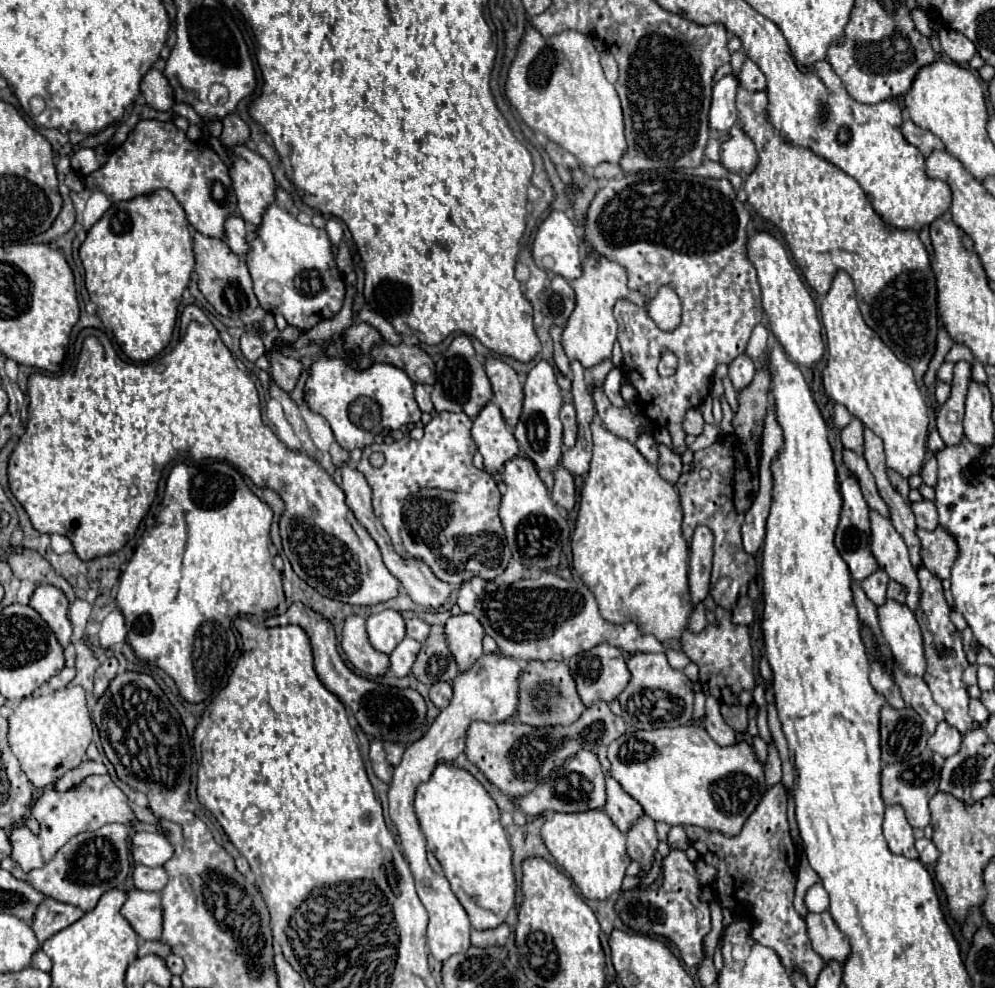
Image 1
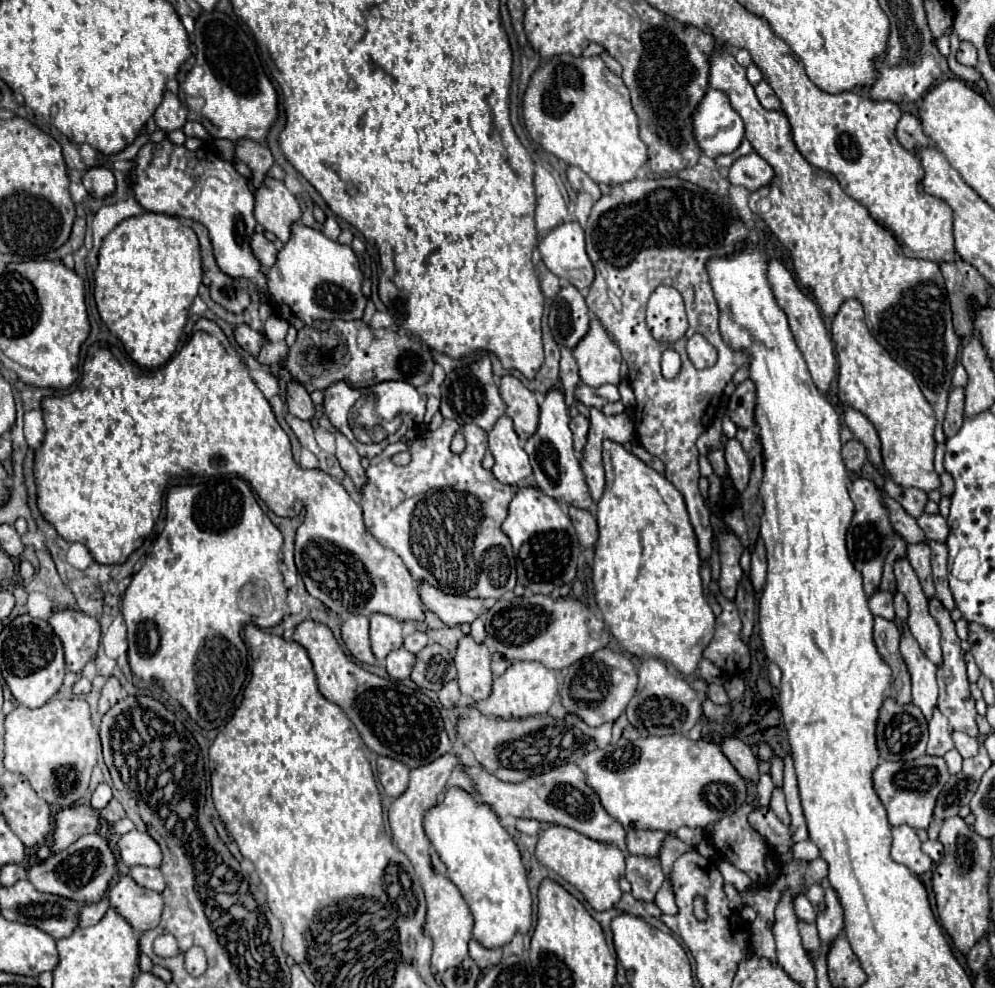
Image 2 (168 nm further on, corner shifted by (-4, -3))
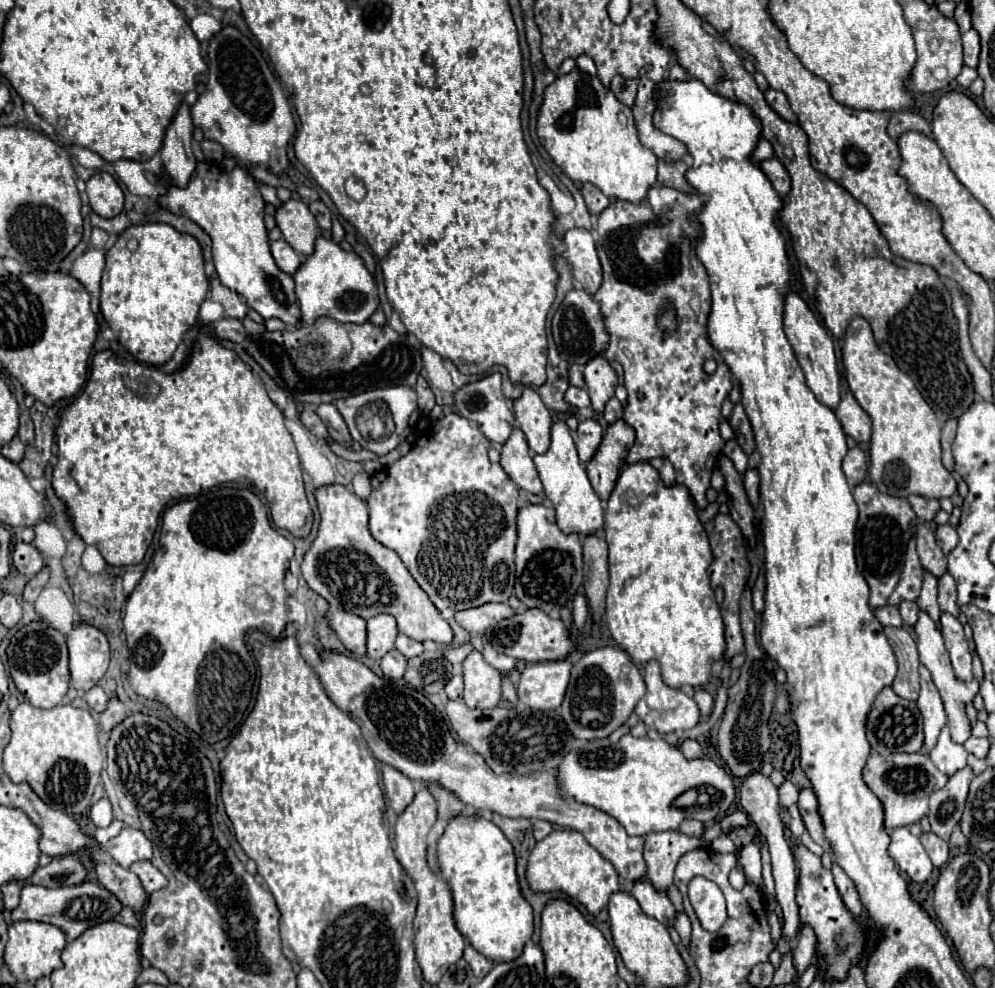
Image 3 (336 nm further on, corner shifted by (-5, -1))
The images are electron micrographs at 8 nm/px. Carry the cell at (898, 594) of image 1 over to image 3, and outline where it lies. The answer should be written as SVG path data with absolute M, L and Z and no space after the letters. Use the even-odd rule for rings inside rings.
M902 602L898 608L900 608L904 624L906 626L914 626L916 620L918 620L918 606L916 606L916 602Z

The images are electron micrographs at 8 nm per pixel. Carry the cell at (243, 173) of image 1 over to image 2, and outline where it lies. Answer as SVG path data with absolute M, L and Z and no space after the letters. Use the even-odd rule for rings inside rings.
M265 176L265 184L255 190L255 220L281 242L289 238L289 226L301 218L295 196L277 178Z

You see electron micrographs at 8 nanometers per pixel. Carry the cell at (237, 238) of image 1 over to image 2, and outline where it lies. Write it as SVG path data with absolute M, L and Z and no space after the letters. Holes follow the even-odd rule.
M253 234L253 236L251 236L251 250L253 250L255 258L261 262L261 266L265 266L265 268L271 268L271 266L273 266L279 246L281 246L281 244L269 242L263 234Z

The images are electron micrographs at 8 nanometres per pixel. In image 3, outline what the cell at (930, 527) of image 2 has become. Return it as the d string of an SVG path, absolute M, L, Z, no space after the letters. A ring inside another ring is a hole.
M950 524L938 526L936 542L938 542L938 546L942 548L944 554L950 554L956 548L956 544L958 544L958 534L956 534L956 530Z

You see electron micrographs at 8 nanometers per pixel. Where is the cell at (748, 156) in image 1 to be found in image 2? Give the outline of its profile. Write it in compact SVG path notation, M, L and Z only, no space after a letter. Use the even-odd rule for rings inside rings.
M757 152L737 158L729 168L729 182L745 186L751 192L769 184L771 178L773 178L773 168Z

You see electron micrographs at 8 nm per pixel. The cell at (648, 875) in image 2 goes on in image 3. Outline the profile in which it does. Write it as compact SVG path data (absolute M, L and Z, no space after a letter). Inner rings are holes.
M642 880L638 884L632 886L632 896L638 900L640 908L656 918L658 922L662 922L664 926L672 926L674 920L676 920L676 910L670 902L670 898L664 894L664 892L658 892L650 880Z

